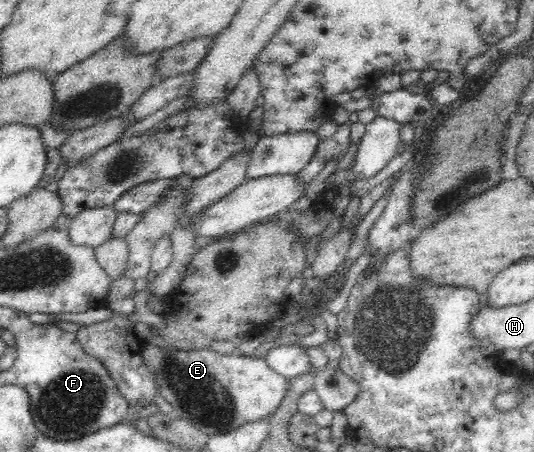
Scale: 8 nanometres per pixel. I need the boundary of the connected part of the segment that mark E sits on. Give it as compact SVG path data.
M142 340L140 356L150 371L158 393L173 406L174 416L187 420L205 435L222 434L260 418L273 414L280 406L288 388L288 379L270 369L263 357L247 357L238 353L227 355L211 348L202 350L180 350L174 346L158 346Z

